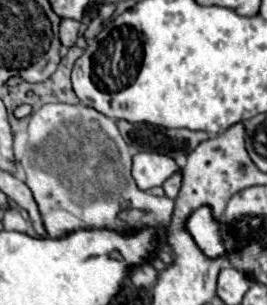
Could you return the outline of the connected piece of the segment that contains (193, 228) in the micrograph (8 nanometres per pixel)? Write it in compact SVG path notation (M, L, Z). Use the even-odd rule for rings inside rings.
M207 206L195 210L187 220L187 230L195 238L197 246L203 250L207 258L217 258L223 254L231 254L241 248L245 242L239 242L237 236L227 232L223 222L211 218L211 210Z

